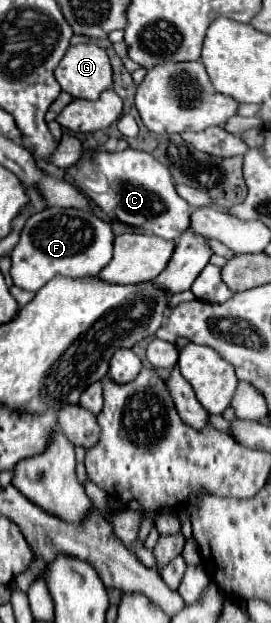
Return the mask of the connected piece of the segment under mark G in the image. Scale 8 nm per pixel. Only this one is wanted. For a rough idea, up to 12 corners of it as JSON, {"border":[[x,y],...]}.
{"border":[[70,45],[54,71],[62,91],[98,99],[112,87],[108,55]]}

